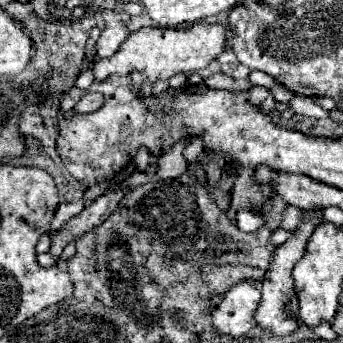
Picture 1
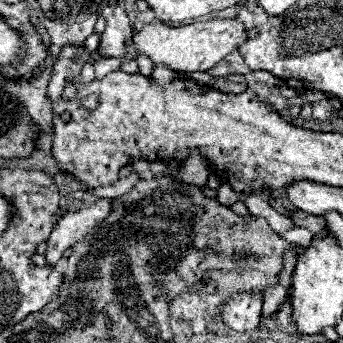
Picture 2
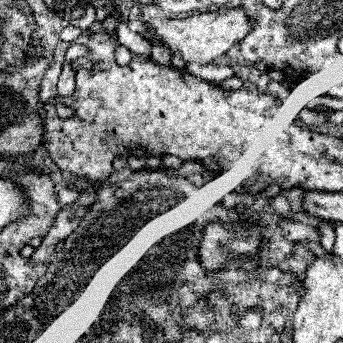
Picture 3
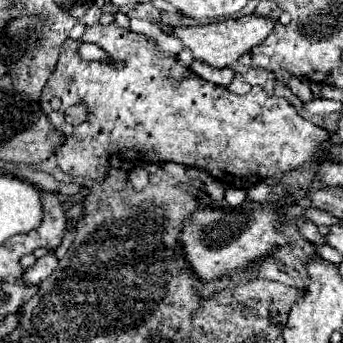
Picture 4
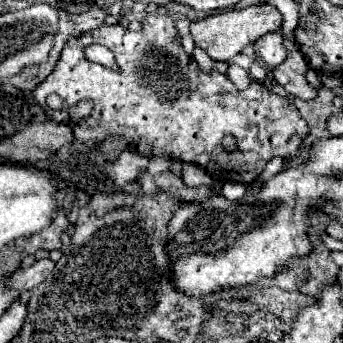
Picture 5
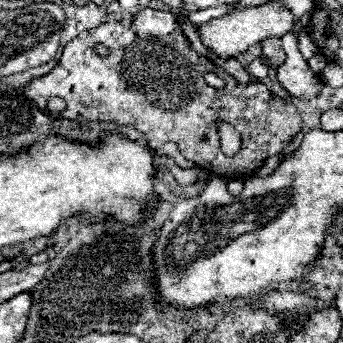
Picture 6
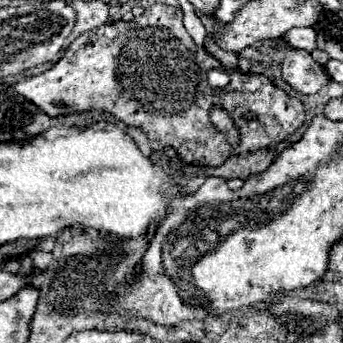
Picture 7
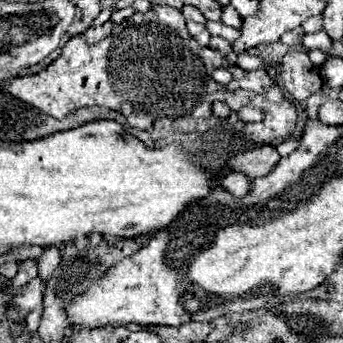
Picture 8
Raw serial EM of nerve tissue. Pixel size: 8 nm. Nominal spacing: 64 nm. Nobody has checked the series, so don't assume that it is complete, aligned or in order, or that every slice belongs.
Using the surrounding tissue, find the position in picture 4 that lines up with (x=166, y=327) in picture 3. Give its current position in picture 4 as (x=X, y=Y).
(x=165, y=323)

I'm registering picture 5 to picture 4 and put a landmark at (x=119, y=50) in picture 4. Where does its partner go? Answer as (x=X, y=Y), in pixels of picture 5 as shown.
(x=120, y=54)

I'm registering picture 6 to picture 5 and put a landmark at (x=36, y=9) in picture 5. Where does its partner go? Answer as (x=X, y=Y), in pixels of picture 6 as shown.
(x=37, y=9)

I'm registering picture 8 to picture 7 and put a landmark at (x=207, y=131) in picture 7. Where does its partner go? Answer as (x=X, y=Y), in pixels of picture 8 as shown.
(x=209, y=128)

